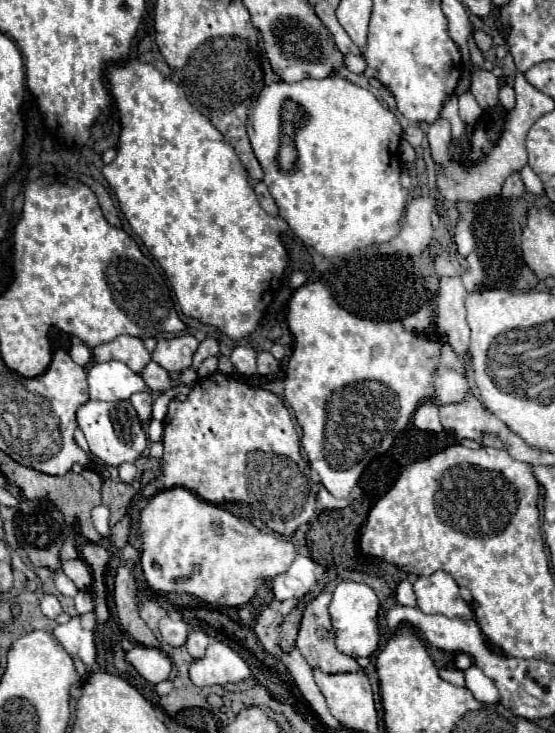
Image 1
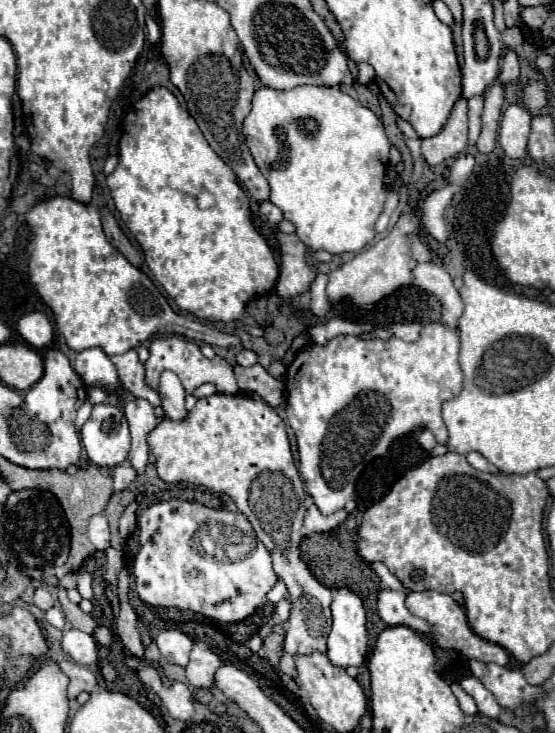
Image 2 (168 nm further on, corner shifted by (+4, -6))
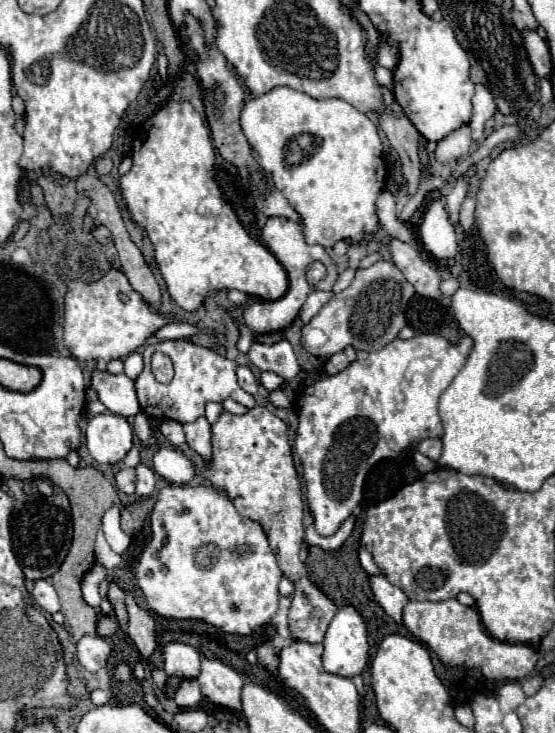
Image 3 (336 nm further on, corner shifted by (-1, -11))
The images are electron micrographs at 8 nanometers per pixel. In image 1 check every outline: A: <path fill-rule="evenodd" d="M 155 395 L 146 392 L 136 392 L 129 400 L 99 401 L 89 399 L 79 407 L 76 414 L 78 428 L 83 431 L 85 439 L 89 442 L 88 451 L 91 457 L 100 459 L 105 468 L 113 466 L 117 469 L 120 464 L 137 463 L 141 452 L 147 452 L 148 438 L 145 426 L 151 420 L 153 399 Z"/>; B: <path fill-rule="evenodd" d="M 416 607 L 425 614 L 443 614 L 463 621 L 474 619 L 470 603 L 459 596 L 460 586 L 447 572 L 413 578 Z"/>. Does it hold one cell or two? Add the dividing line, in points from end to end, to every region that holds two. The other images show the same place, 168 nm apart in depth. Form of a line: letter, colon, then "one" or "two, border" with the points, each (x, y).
A: two, border (129, 400), (136, 411), (138, 420), (144, 426)
B: one

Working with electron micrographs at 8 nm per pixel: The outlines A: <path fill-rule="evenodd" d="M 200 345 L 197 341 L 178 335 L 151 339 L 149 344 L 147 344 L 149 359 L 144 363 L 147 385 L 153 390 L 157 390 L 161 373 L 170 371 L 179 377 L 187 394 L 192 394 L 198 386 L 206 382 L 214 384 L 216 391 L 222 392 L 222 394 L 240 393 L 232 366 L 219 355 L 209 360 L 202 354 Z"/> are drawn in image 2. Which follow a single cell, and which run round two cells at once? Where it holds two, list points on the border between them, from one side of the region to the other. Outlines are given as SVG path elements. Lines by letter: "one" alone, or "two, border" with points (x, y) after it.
A: one

